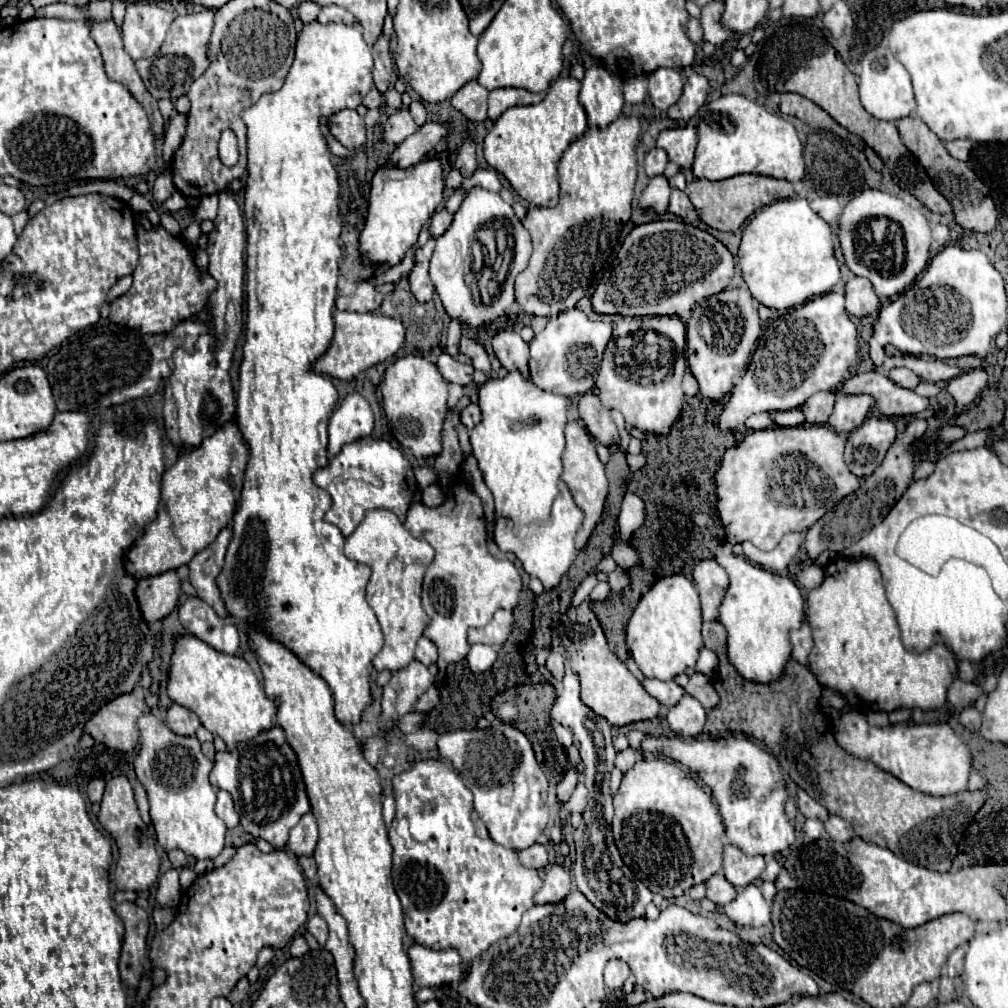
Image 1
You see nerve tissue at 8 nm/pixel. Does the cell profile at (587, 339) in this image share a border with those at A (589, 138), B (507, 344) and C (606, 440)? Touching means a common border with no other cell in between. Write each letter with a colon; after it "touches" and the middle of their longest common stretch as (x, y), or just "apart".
A: touches (562, 311)
B: touches (528, 361)
C: touches (583, 394)

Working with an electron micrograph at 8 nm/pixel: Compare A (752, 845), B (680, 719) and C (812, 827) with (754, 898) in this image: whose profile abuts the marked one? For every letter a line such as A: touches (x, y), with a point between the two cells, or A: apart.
A: apart
B: apart
C: apart

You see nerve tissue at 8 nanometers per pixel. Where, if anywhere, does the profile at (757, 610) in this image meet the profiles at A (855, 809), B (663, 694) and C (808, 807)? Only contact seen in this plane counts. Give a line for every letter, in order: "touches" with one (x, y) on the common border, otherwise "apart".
A: touches (735, 666)
B: apart
C: apart

